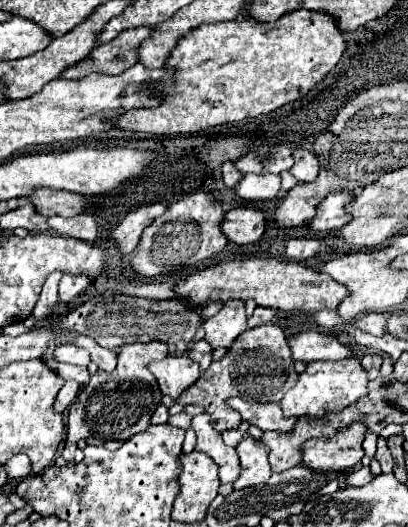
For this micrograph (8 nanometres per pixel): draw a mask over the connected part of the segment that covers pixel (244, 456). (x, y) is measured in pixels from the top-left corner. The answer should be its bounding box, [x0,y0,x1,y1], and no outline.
[233,435,273,489]

